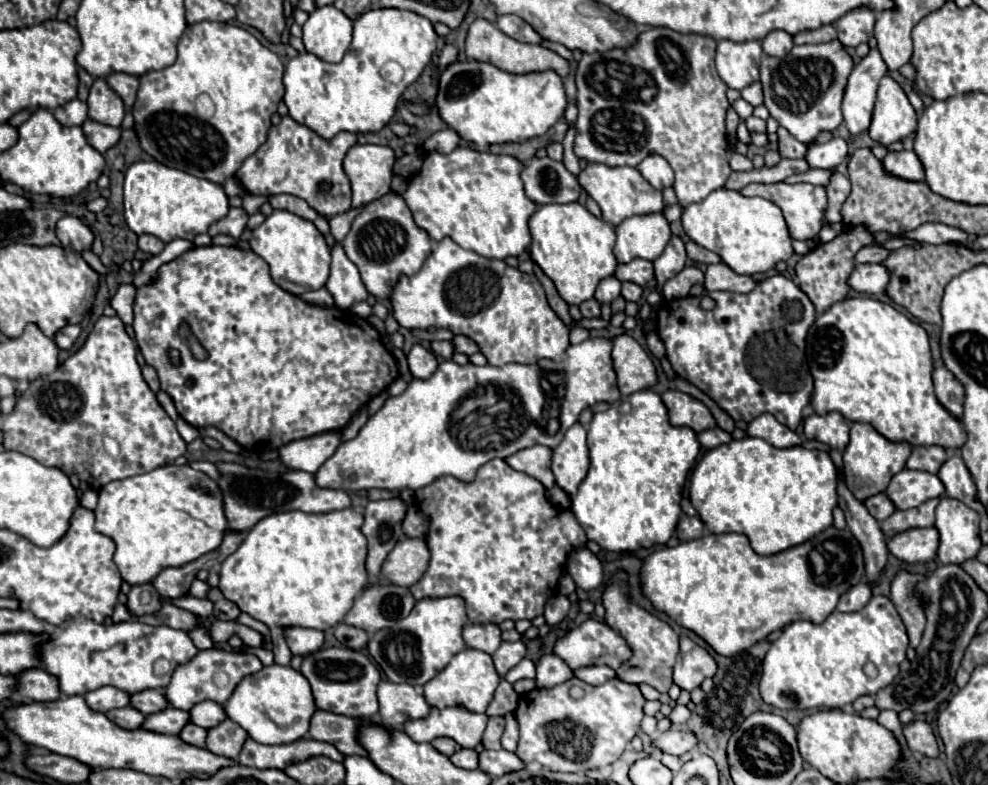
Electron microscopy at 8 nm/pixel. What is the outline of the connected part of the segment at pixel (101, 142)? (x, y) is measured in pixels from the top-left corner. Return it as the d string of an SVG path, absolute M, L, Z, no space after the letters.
M85 120L81 128L87 136L87 142L101 154L107 152L111 146L115 146L119 142L119 136L121 136L119 128L105 126L105 124L99 124L99 122L93 122L93 120Z

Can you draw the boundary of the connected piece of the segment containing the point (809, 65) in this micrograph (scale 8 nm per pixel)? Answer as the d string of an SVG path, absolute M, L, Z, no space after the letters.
M837 40L827 44L793 46L793 50L783 58L765 56L759 68L765 94L763 104L779 126L793 134L793 138L811 144L821 132L835 132L843 122L841 98L851 70L853 60Z

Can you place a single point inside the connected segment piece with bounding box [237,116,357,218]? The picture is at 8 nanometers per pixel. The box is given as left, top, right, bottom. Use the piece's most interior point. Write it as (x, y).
(294, 160)

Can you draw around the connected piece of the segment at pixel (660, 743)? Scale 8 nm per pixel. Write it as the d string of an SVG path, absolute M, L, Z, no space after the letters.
M669 728L667 732L657 734L657 738L653 738L653 744L667 754L681 756L685 752L691 752L697 746L697 736L693 732L687 732L687 730Z

